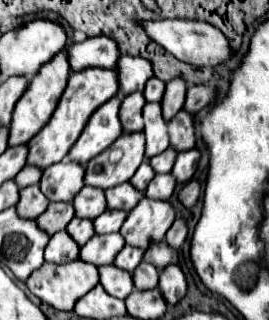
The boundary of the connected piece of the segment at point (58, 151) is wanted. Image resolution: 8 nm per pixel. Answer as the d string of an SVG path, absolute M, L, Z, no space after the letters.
M86 68L82 72L74 72L68 80L68 86L60 98L60 104L54 112L54 116L50 118L50 122L28 142L30 152L28 152L28 164L38 166L38 168L48 168L50 164L60 162L70 148L74 146L74 142L78 140L78 136L82 134L82 128L86 128L86 120L90 120L90 116L94 114L94 108L100 108L106 100L114 98L118 94L118 70L106 70L106 68Z

